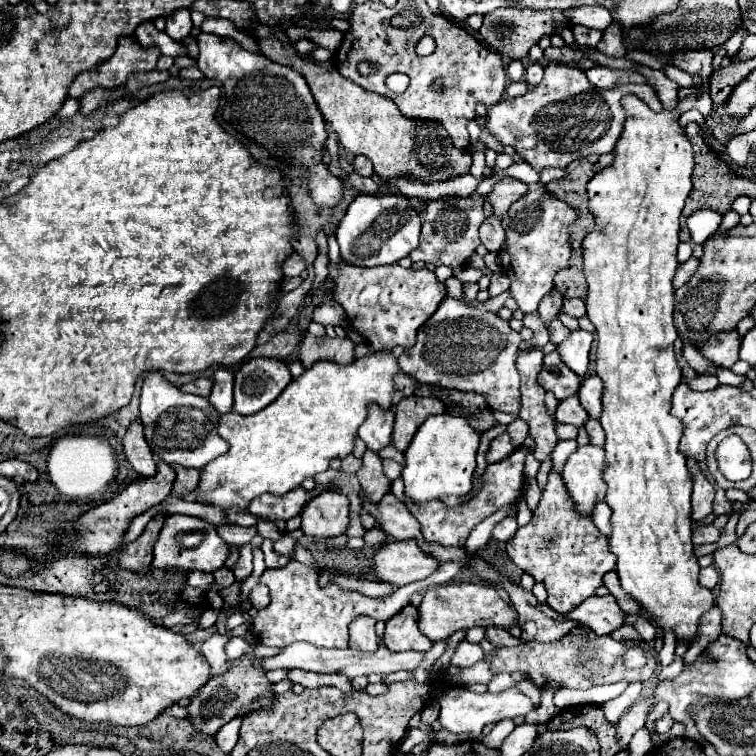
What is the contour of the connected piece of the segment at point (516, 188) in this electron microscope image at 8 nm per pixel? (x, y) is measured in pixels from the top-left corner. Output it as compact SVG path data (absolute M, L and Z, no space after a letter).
M503 177L499 183L493 185L493 191L485 197L485 201L491 203L493 213L497 217L503 217L507 213L507 209L511 207L511 203L515 203L525 191L527 191L525 183L511 179L511 177Z

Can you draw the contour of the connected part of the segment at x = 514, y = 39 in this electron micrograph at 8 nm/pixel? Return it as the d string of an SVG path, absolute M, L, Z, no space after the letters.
M503 7L487 13L483 17L483 27L479 29L481 39L499 55L509 57L509 59L523 59L529 55L529 49L539 43L541 37L553 35L557 27L567 27L567 17L565 11L559 9L515 9L515 7Z

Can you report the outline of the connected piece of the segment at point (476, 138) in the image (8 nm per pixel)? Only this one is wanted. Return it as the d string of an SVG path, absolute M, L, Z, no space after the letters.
M475 120L471 121L467 128L470 135L470 142L473 144L477 151L483 151L485 152L487 150L487 147L482 141L480 140L480 134L481 130L479 128L480 126L476 123Z

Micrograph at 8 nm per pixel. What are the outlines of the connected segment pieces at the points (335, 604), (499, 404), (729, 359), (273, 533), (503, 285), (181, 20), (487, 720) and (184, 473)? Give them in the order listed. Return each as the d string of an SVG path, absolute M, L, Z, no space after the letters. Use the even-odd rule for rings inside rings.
M295 559L289 561L289 565L283 569L263 571L259 581L269 587L271 603L253 617L253 633L261 645L287 647L295 641L307 641L317 647L347 649L347 627L357 615L371 615L377 617L377 621L387 621L397 615L405 605L409 605L409 597L415 591L423 591L423 587L419 589L419 583L411 583L397 589L385 599L371 599L357 591L345 591L335 583L321 587L317 577L319 575L313 567L307 567Z
M443 299L437 313L417 331L417 343L397 357L403 373L419 383L439 385L457 391L473 391L487 399L489 409L519 413L519 373L515 359L521 335L509 327L497 313L483 313L457 299Z
M733 329L703 343L699 347L699 353L717 367L733 367L733 363L739 359L739 345L741 335L737 333L737 329Z
M263 519L257 523L257 531L259 531L261 537L271 539L271 541L277 541L283 535L283 531L279 531L273 521L263 521Z
M501 271L493 273L493 275L491 275L491 285L489 285L489 289L487 289L487 291L489 291L489 295L491 295L491 297L495 297L495 295L499 295L499 293L507 291L507 289L509 289L509 279L505 279Z
M177 9L175 13L171 13L167 17L167 27L165 27L165 33L171 37L171 39L177 39L177 41L183 41L189 33L191 33L191 15L189 15L189 9Z
M449 687L447 693L441 695L439 699L441 711L439 711L439 723L443 729L451 733L469 733L473 739L481 737L481 731L485 725L495 725L503 719L513 719L513 717L525 717L529 711L533 711L533 703L527 695L523 695L517 687L505 689L501 693L483 693L477 695L469 691L467 687Z
M171 465L175 471L175 481L173 481L173 491L171 497L179 497L183 499L185 495L189 495L199 481L199 469L185 469L181 465Z

